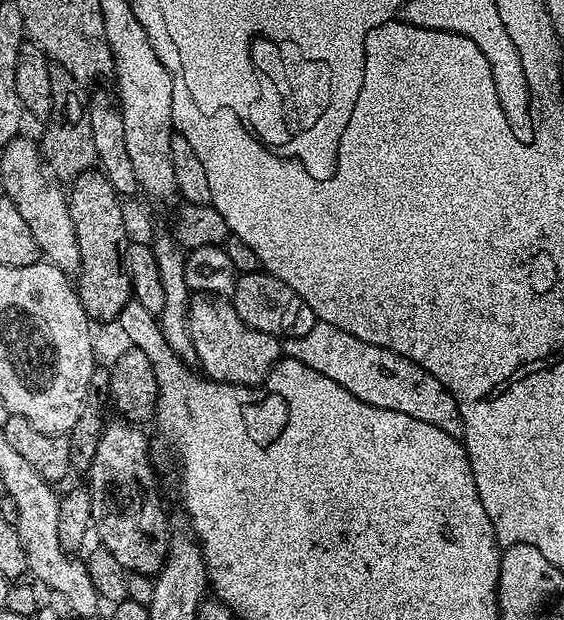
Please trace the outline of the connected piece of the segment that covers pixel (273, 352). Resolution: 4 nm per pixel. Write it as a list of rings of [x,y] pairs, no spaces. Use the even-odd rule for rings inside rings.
[[[193,293],[188,303],[188,331],[195,361],[200,361],[199,369],[214,382],[259,386],[282,357],[281,339],[246,325],[227,297]]]

